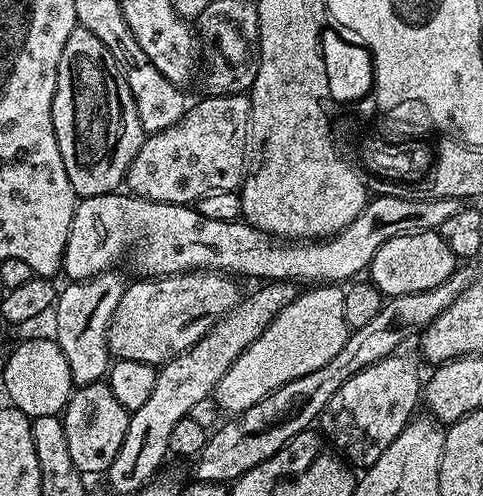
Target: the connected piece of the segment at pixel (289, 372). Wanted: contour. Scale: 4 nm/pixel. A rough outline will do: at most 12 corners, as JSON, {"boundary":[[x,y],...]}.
{"boundary":[[311,286],[225,370],[244,412],[341,346],[344,289]]}

